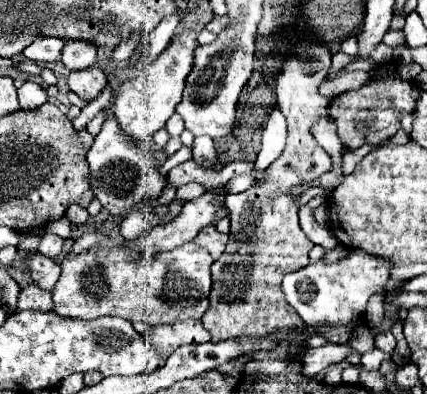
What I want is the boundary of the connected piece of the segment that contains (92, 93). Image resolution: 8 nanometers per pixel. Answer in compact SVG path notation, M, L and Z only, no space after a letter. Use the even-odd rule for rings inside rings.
M91 66L91 68L85 68L85 70L73 70L67 80L69 80L69 88L73 92L77 92L85 100L93 100L105 88L107 74L101 68Z

